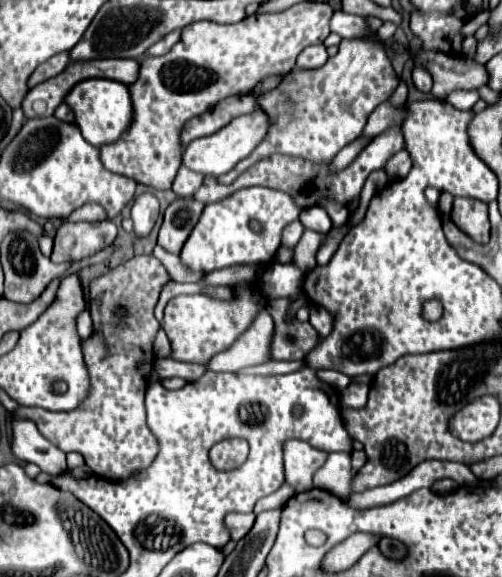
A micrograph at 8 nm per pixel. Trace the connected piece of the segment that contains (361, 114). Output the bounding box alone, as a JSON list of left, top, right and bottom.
[217,29,399,185]

